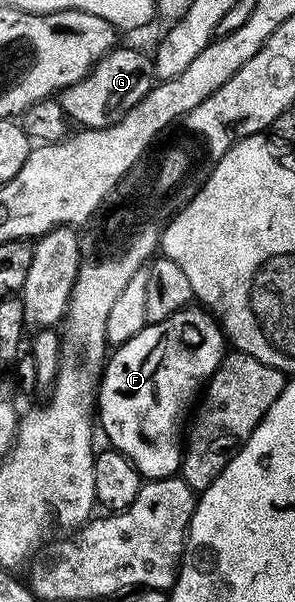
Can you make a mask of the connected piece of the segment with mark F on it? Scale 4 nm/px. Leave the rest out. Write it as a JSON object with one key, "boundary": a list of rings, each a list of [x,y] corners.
{"boundary":[[[187,306],[174,312],[171,316],[165,316],[162,320],[156,320],[147,323],[146,327],[140,330],[140,334],[136,334],[132,338],[128,338],[128,342],[117,345],[113,349],[112,355],[107,359],[104,365],[104,375],[98,386],[98,394],[96,397],[96,416],[100,421],[100,428],[106,431],[106,436],[111,440],[113,447],[131,460],[136,466],[136,470],[146,480],[162,480],[165,476],[175,475],[182,466],[182,453],[184,451],[184,426],[182,430],[182,419],[186,416],[186,407],[190,404],[190,399],[194,395],[197,397],[203,391],[204,385],[210,380],[216,372],[219,364],[224,357],[224,333],[217,320],[209,311],[203,310],[198,306]]]}

